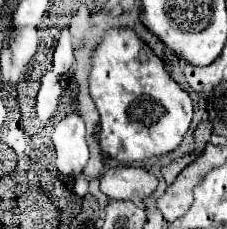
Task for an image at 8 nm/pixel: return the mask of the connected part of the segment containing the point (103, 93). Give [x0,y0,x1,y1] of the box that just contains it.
[89,29,193,165]

